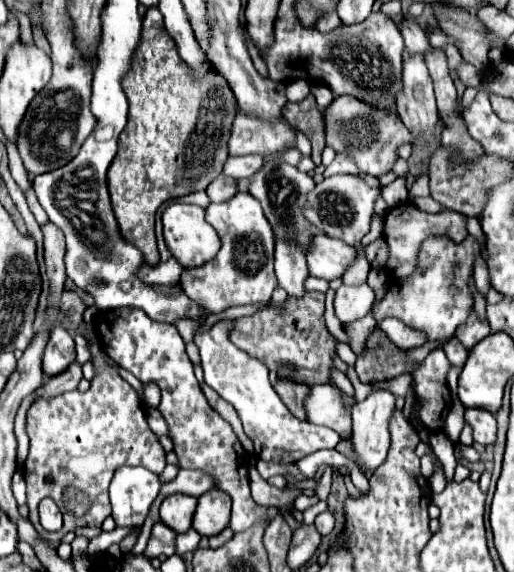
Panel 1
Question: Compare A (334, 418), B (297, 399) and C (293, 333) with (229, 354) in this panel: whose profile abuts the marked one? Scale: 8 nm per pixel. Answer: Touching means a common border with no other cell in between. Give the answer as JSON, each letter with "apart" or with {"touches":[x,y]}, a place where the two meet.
{"A":{"touches":[324,426]},"B":{"touches":[285,405]},"C":{"touches":[243,349]}}

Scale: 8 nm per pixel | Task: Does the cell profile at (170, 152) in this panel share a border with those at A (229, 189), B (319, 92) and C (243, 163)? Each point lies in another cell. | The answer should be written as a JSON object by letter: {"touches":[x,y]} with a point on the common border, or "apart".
{"A":{"touches":[212,180]},"B":"apart","C":{"touches":[223,164]}}

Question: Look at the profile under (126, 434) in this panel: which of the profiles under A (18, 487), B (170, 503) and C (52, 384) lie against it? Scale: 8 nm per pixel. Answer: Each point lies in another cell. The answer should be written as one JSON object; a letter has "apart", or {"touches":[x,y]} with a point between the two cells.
{"A":{"touches":[25,484]},"B":"apart","C":{"touches":[57,394]}}

